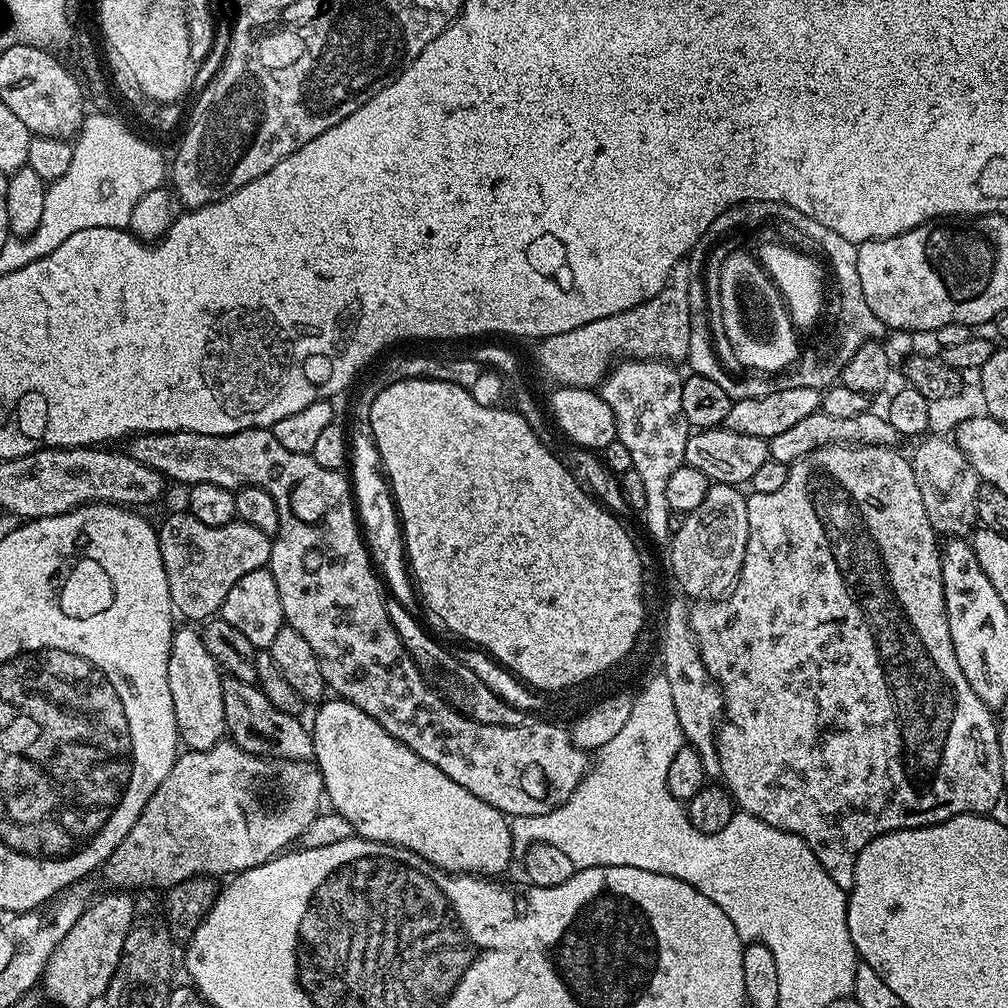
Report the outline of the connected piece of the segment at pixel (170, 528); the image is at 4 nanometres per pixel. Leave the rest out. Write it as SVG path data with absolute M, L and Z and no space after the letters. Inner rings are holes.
M180 510L158 524L158 535L172 607L188 622L204 622L215 617L234 582L242 574L250 574L250 570L265 567L272 553L271 539L239 518L226 526L206 526L206 522L198 522L188 511Z

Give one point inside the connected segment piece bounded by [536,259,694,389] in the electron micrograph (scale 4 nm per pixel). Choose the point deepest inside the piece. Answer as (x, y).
(659, 329)

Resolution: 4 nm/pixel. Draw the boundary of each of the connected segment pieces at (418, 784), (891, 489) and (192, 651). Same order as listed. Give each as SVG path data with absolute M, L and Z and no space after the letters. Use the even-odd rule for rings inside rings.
M328 698L317 708L320 709L317 710L312 724L310 720L314 763L320 769L320 773L324 779L324 795L327 803L332 803L329 805L331 805L335 812L342 814L342 818L346 818L346 822L350 822L353 833L357 837L365 840L377 840L383 844L402 846L406 850L414 850L414 854L426 858L426 862L438 866L442 870L446 870L449 874L479 874L485 878L496 878L501 875L499 872L509 871L510 865L504 860L504 832L510 827L510 824L507 819L502 818L501 813L493 810L490 805L484 804L482 798L468 795L465 788L458 786L458 782L445 780L444 776L434 766L416 768L416 760L408 760L408 749L400 752L400 748L404 744L398 742L390 734L386 734L386 730L382 730L382 726L378 726L378 722L374 722L374 718L370 718L370 714L358 710L358 706L354 706L350 702L339 698Z
M827 444L827 445L826 445L826 446L822 446L822 447L821 447L821 448L815 448L815 449L814 449L814 451L812 451L812 452L811 452L811 453L810 453L810 454L806 454L806 455L805 455L805 456L800 456L800 457L798 457L798 458L797 458L797 459L796 459L796 461L795 461L795 462L794 462L794 463L793 463L793 464L790 464L790 465L788 465L788 473L787 473L787 474L786 474L786 483L785 483L785 484L783 484L783 486L781 486L781 488L780 488L780 489L779 489L779 490L777 490L777 491L774 491L774 492L771 492L771 494L758 494L758 493L757 493L757 492L752 492L752 493L751 493L751 495L749 495L749 496L748 496L748 505L747 505L747 506L746 506L746 514L747 514L747 515L748 515L748 537L747 537L747 538L746 538L746 558L745 558L745 559L744 559L744 561L743 561L743 562L742 562L742 570L741 570L741 571L740 571L740 577L738 577L738 579L736 579L736 583L735 583L735 584L733 584L733 585L732 585L732 590L731 590L731 592L729 592L729 593L727 593L727 594L725 594L725 595L723 595L723 596L721 596L721 597L720 597L720 599L719 599L719 600L705 600L705 601L703 601L703 602L696 602L696 603L693 603L693 604L692 604L692 605L691 605L691 608L690 608L690 611L689 611L689 613L688 613L688 621L689 621L689 622L690 622L690 626L691 626L691 627L692 627L692 633L693 633L693 634L694 634L694 638L695 638L695 639L696 639L696 645L697 645L697 646L698 646L698 647L700 647L700 653L701 653L701 654L702 654L702 662L703 662L703 663L704 663L704 665L705 665L705 666L706 666L706 670L707 670L707 671L708 671L708 672L709 672L709 674L711 674L711 676L712 676L712 679L713 679L713 680L715 680L715 682L716 682L716 684L717 684L717 686L719 686L719 687L720 687L720 693L722 693L722 695L723 695L723 696L724 696L724 721L723 721L723 723L721 723L721 725L720 725L720 727L719 727L719 729L718 729L718 731L717 731L717 734L716 734L716 753L717 753L717 754L718 754L718 758L719 758L719 759L720 759L720 770L719 770L719 775L720 775L720 776L721 776L721 777L723 777L723 776L724 776L724 780L723 780L723 779L722 779L722 784L723 784L723 787L725 787L725 788L727 788L727 789L728 789L728 791L729 791L729 792L731 792L731 793L732 793L732 799L733 799L733 801L734 801L734 804L735 804L735 807L736 807L736 808L737 808L737 809L739 809L739 811L740 811L740 808L741 808L741 810L742 810L742 811L744 811L744 812L741 812L741 813L744 813L744 814L747 814L747 815L748 815L748 816L749 816L749 817L751 817L751 819L754 819L754 820L761 820L761 821L762 821L762 822L766 822L766 823L767 823L767 824L769 824L769 825L770 825L770 826L774 826L774 827L775 827L775 828L777 828L777 830L778 830L778 831L779 831L779 832L789 832L789 833L790 833L790 834L794 834L794 835L795 835L795 836L797 836L797 837L798 837L798 838L802 838L802 839L803 839L803 840L804 840L804 841L806 841L806 843L807 843L807 844L808 844L808 845L809 845L809 846L810 846L810 850L811 850L811 851L812 851L812 853L814 853L814 855L815 855L815 856L816 856L816 857L817 857L817 858L818 858L818 862L819 862L819 863L820 863L820 865L822 865L822 867L824 867L824 869L825 869L825 870L826 870L826 874L830 874L830 878L834 878L834 882L838 882L838 886L842 886L842 887L843 887L843 888L844 888L844 889L846 889L846 890L851 890L851 888L853 888L853 886L854 886L854 870L855 870L855 869L856 869L856 859L857 859L857 858L858 858L858 854L862 854L862 850L863 850L863 849L864 849L864 848L865 848L865 847L866 847L866 845L868 845L868 844L869 844L869 843L870 843L870 842L874 842L874 838L878 838L878 837L879 837L879 836L884 836L884 835L885 835L885 834L886 834L886 833L888 833L888 832L900 832L900 831L901 831L901 830L903 830L903 829L904 829L904 828L928 828L928 827L930 827L930 826L931 826L931 825L932 825L932 824L942 824L942 823L944 823L944 821L946 821L946 820L949 820L949 819L950 819L950 818L954 818L954 817L955 817L955 816L963 816L963 815L965 815L965 814L988 814L988 813L991 813L991 812L992 812L992 811L993 811L993 810L992 810L992 809L991 809L991 808L992 808L992 807L994 807L994 806L995 806L995 804L996 804L996 803L998 803L998 802L999 802L999 800L1000 800L1000 795L1005 795L1005 792L1006 792L1006 789L1005 789L1005 788L1004 788L1004 787L1003 787L1003 786L1002 786L1002 754L1001 754L1001 753L1000 753L1000 751L999 751L999 750L998 750L998 734L997 734L997 733L996 733L996 729L997 729L997 727L998 727L998 724L997 724L997 721L996 721L996 720L995 720L995 719L994 719L994 712L993 712L993 709L991 709L991 708L987 708L987 707L986 707L986 706L985 706L985 704L984 704L984 703L983 703L983 702L982 702L982 698L978 698L978 694L974 694L974 690L972 690L972 689L971 689L971 688L970 688L970 682L966 682L966 674L962 674L962 666L958 666L958 654L954 654L954 642L950 642L950 626L949 626L949 625L948 625L948 619L947 619L947 618L946 618L946 602L945 602L945 601L944 601L944 591L943 591L943 590L942 590L942 570L941 570L941 569L940 569L940 550L941 550L941 545L940 545L940 544L939 544L939 543L938 543L938 533L936 533L936 531L935 531L935 530L933 530L933 529L932 529L932 523L931 523L931 522L930 522L930 518L929 518L929 517L928 517L928 515L927 515L927 514L926 514L926 506L922 506L922 494L921 494L921 493L920 493L920 491L918 491L918 482L917 482L917 481L916 481L916 479L915 479L915 478L914 478L914 470L913 470L913 469L912 469L912 461L911 461L911 459L909 459L909 457L908 457L908 456L907 456L907 455L905 455L905 453L904 453L904 456L903 456L903 454L902 454L902 453L900 453L900 452L895 452L895 451L896 451L896 450L897 450L897 449L896 449L896 448L895 448L895 447L892 447L892 446L889 446L889 445L886 445L886 444Z
M177 627L170 642L170 662L168 677L170 678L170 698L174 698L174 718L179 743L188 750L210 750L221 743L226 736L226 710L222 710L222 669L212 655L206 650L203 635L196 632L195 627Z

